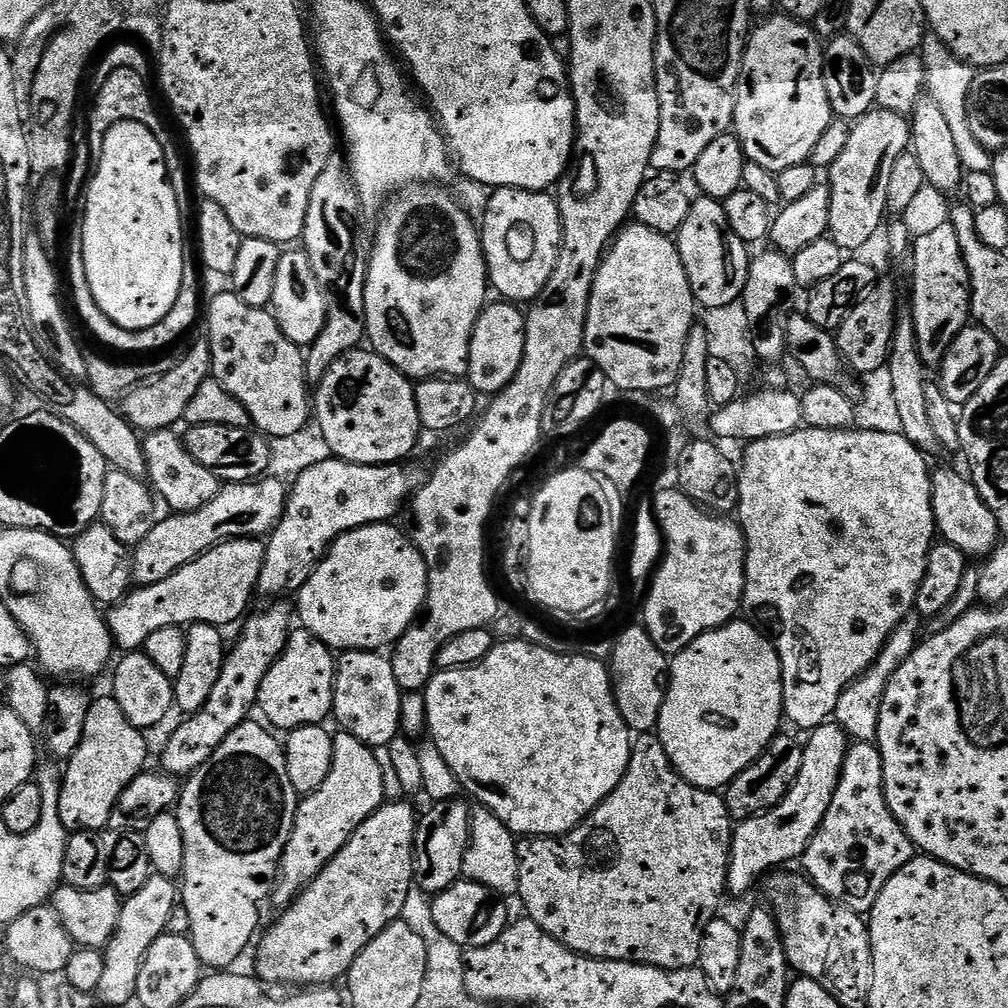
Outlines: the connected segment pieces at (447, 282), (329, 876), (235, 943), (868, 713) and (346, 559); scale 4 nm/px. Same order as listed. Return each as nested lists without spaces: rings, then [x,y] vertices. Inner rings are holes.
[[[435,183],[413,184],[401,188],[383,205],[384,217],[376,228],[376,248],[371,249],[368,262],[368,277],[366,278],[366,340],[371,351],[376,352],[386,362],[390,362],[409,380],[419,382],[433,378],[464,378],[468,374],[468,359],[470,358],[470,338],[474,334],[474,326],[478,322],[480,313],[486,307],[486,301],[490,296],[490,285],[488,282],[488,264],[484,261],[484,247],[480,245],[480,234],[478,224],[471,220],[466,213],[460,209],[460,204],[444,189],[444,186],[437,186]]]
[[[385,802],[370,818],[366,818],[366,822],[362,822],[362,826],[358,826],[358,830],[352,832],[351,838],[346,842],[346,846],[342,846],[342,850],[338,850],[338,854],[334,854],[334,858],[330,861],[320,873],[310,881],[299,896],[283,909],[284,912],[272,924],[272,929],[261,935],[260,949],[256,952],[256,969],[255,975],[263,980],[269,986],[275,984],[292,984],[288,986],[332,986],[337,983],[336,979],[347,977],[350,966],[354,962],[354,958],[358,958],[358,954],[362,954],[362,950],[374,938],[378,938],[378,934],[382,934],[382,930],[386,930],[386,926],[390,926],[396,920],[401,919],[406,906],[406,894],[410,894],[410,890],[414,886],[414,850],[416,849],[416,826],[418,823],[418,812],[415,812],[410,805],[405,802]]]
[[[249,718],[234,730],[230,730],[230,734],[226,734],[226,742],[222,742],[222,746],[218,746],[218,750],[214,750],[214,754],[210,754],[207,762],[202,766],[198,766],[198,770],[187,777],[186,783],[179,793],[178,803],[174,808],[174,815],[178,818],[178,826],[182,826],[182,846],[186,846],[186,858],[184,859],[182,873],[182,903],[186,906],[186,914],[190,914],[190,939],[192,945],[194,950],[198,950],[201,965],[208,970],[231,969],[235,965],[232,963],[247,950],[252,935],[254,935],[254,940],[257,935],[256,927],[260,924],[260,903],[263,900],[267,901],[273,891],[274,881],[280,871],[280,859],[286,850],[286,842],[290,842],[290,834],[294,830],[298,797],[294,786],[290,782],[290,774],[286,774],[283,743],[279,739],[276,741],[271,736],[273,733],[263,723],[260,723],[261,725],[255,724],[254,721],[255,719]]]
[[[918,611],[908,612],[906,618],[895,628],[891,638],[884,644],[879,658],[859,677],[854,680],[850,687],[843,692],[838,700],[838,706],[835,707],[833,717],[851,739],[859,743],[873,743],[876,739],[878,714],[881,712],[881,702],[885,694],[885,688],[890,677],[895,674],[899,666],[907,660],[917,647],[922,632],[922,617]]]
[[[392,522],[383,524],[367,524],[361,528],[350,530],[346,534],[342,534],[333,542],[331,548],[328,549],[320,565],[312,571],[312,576],[306,582],[306,586],[302,586],[298,593],[300,599],[300,612],[298,608],[298,620],[300,620],[307,631],[312,632],[320,639],[323,644],[328,645],[333,650],[339,650],[341,653],[346,652],[374,652],[377,650],[388,650],[395,645],[397,640],[402,638],[402,634],[406,634],[406,630],[416,621],[416,617],[424,611],[424,603],[428,597],[428,567],[422,558],[422,554],[413,546],[411,539],[403,531],[396,529],[397,525]]]

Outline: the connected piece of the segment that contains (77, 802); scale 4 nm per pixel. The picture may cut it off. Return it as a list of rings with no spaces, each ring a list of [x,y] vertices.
[[[105,694],[101,700],[93,699],[86,714],[86,730],[78,750],[66,761],[60,781],[60,797],[58,798],[58,814],[62,818],[62,826],[71,834],[74,832],[100,832],[107,829],[111,812],[122,792],[145,771],[148,760],[148,744],[144,741],[145,733],[135,728],[122,714],[122,706],[111,695]]]

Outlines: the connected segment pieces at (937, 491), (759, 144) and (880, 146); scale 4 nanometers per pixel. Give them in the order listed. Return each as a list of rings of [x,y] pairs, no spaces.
[[[940,468],[932,472],[932,505],[936,531],[942,537],[943,543],[959,548],[964,556],[987,558],[1002,540],[1000,524],[996,521],[997,513],[986,506],[971,479],[961,472],[955,472],[952,468]]]
[[[777,14],[769,24],[753,31],[748,37],[744,61],[740,67],[740,81],[736,83],[736,105],[732,128],[745,157],[766,170],[778,173],[790,166],[807,164],[812,159],[814,145],[822,138],[826,126],[834,119],[830,98],[826,98],[824,77],[825,45],[811,23]]]
[[[873,110],[852,124],[852,133],[850,138],[846,138],[846,146],[842,146],[842,154],[838,154],[826,172],[830,194],[828,236],[845,253],[852,254],[872,237],[880,224],[885,223],[890,170],[901,154],[909,151],[911,138],[909,121],[893,112]]]

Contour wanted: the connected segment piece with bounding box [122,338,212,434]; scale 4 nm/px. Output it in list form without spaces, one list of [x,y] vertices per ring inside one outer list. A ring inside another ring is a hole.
[[[200,338],[188,353],[185,351],[181,355],[174,370],[156,377],[151,382],[145,382],[127,393],[122,400],[123,415],[127,416],[133,428],[144,434],[156,432],[159,428],[172,428],[176,423],[179,425],[186,414],[186,406],[190,406],[194,394],[198,391],[198,386],[202,386],[202,382],[206,382],[211,376],[212,351],[207,339]]]

